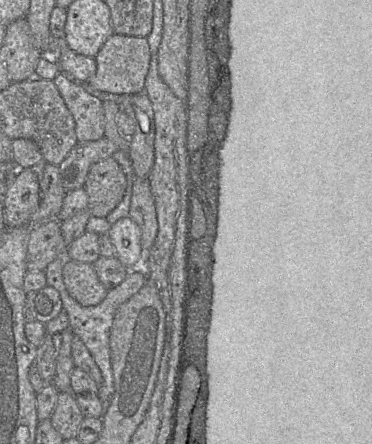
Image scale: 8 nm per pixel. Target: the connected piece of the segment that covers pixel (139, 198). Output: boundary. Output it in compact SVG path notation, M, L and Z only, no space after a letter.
M135 177L129 216L140 228L142 262L146 262L148 252L158 233L157 215L149 179Z

